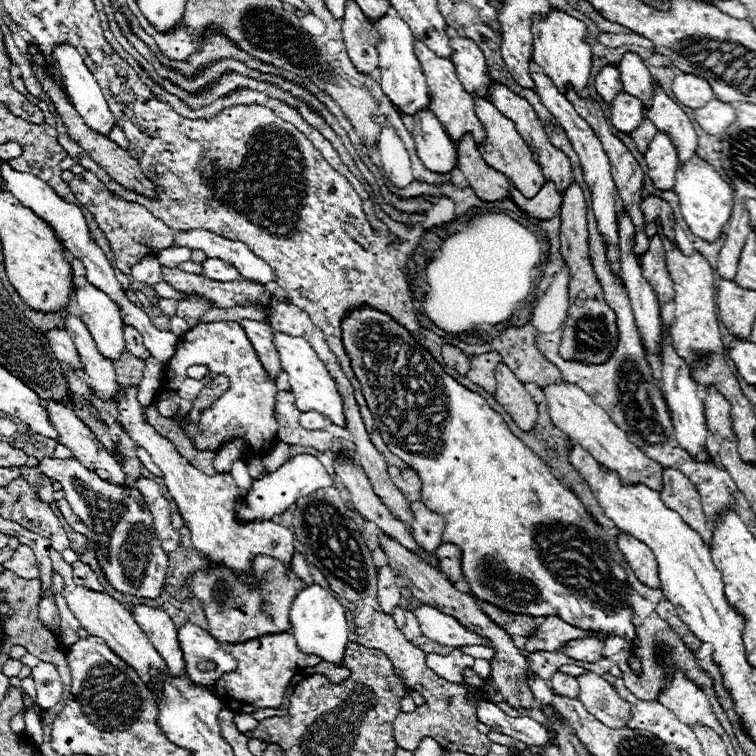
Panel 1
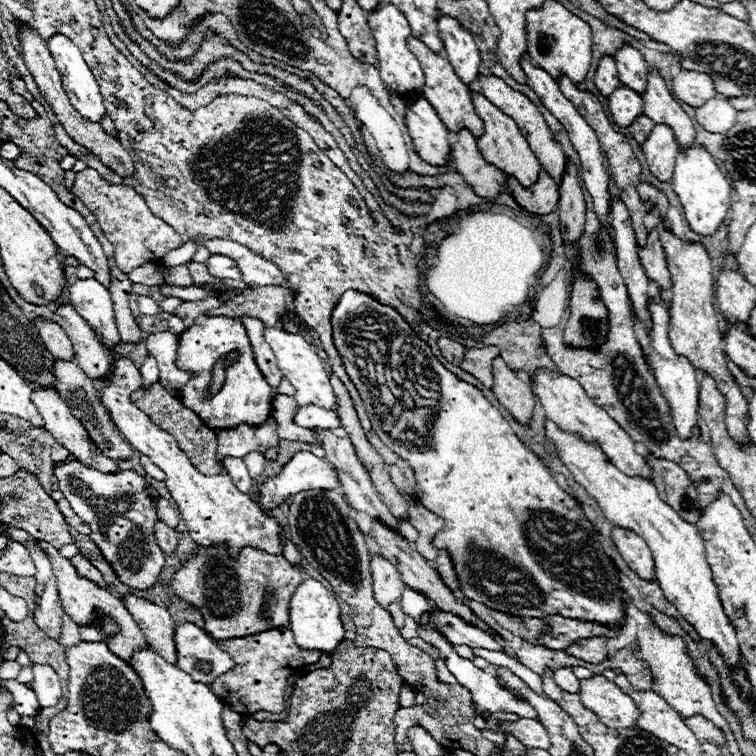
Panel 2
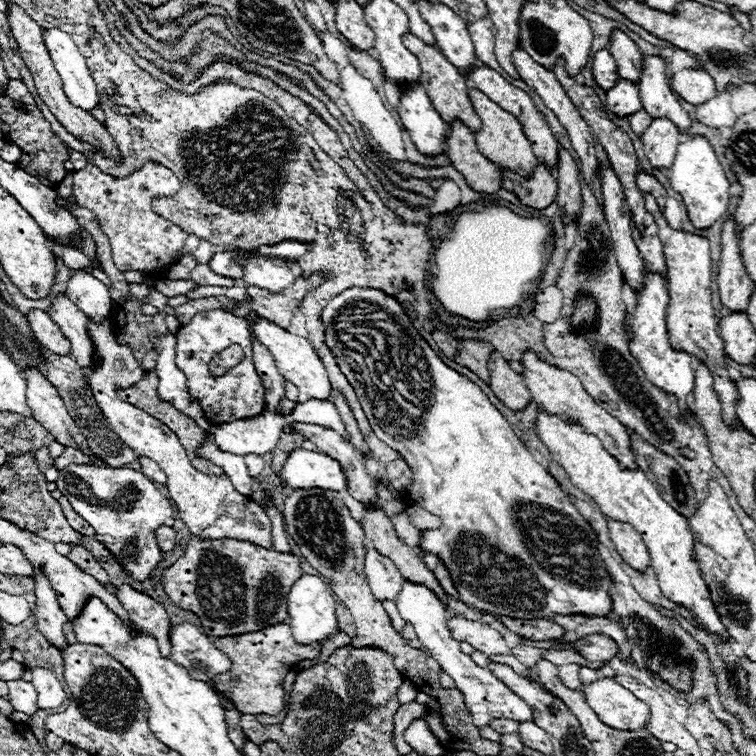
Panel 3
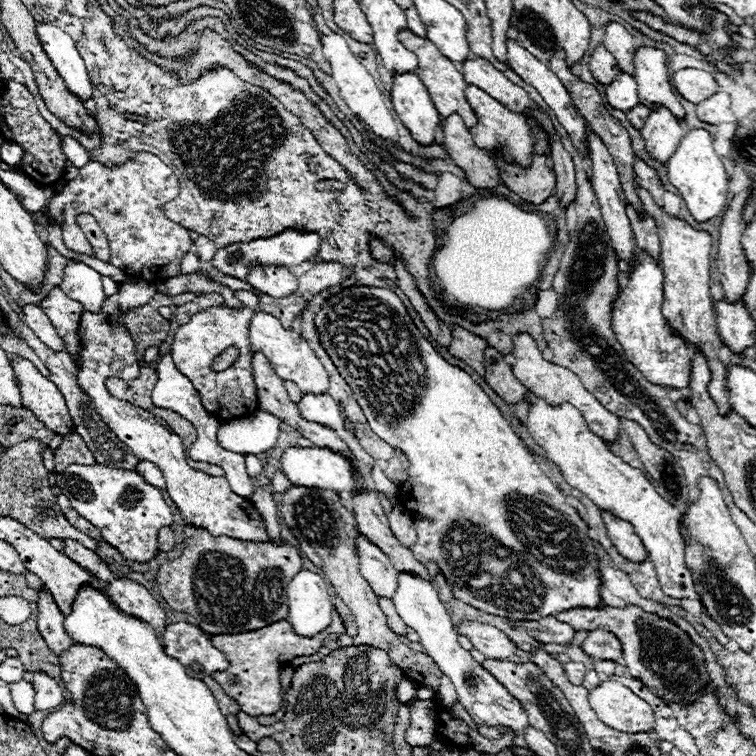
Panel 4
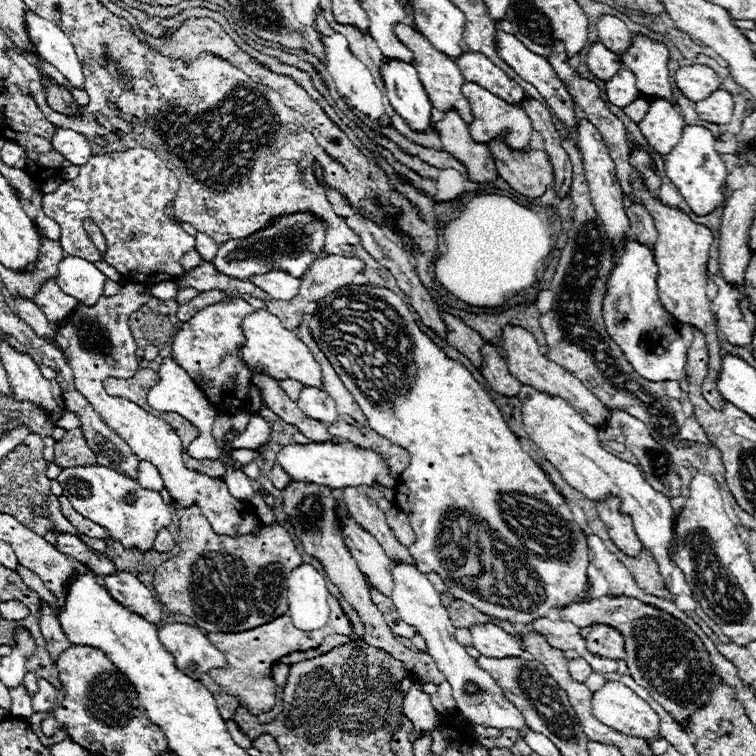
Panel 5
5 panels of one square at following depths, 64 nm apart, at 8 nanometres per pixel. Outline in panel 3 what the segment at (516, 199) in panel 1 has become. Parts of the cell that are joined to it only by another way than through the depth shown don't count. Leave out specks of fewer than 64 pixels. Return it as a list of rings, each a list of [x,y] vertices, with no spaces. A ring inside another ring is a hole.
[[[538,162],[530,178],[522,178],[508,168],[502,168],[502,188],[516,194],[522,204],[532,206],[536,210],[542,210],[550,202],[554,202],[558,190],[556,176],[552,174],[552,170],[546,168],[544,162]]]

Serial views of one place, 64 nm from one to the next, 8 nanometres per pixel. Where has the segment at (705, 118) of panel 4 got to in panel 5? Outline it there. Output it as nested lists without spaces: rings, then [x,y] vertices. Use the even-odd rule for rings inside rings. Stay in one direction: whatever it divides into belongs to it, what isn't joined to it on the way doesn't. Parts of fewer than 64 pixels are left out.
[[[718,88],[708,98],[696,102],[696,112],[706,122],[728,124],[732,120],[732,112],[734,112],[732,94],[726,92],[726,90],[722,90],[722,88]]]

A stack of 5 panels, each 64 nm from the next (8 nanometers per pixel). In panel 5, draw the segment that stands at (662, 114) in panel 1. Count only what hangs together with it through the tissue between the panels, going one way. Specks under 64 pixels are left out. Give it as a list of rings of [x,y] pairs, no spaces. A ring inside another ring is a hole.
[[[636,34],[628,52],[622,56],[624,68],[630,68],[638,76],[638,92],[642,96],[648,96],[650,100],[658,98],[658,96],[674,100],[672,98],[672,84],[670,84],[670,76],[668,76],[668,60],[670,60],[668,46],[664,42],[654,42],[650,38],[646,38],[644,34]]]

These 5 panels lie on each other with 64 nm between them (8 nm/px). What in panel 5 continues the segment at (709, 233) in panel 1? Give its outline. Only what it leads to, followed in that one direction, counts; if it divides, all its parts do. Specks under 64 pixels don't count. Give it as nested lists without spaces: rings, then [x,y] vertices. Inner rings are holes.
[[[684,126],[680,142],[664,156],[664,166],[666,166],[666,176],[668,180],[680,190],[688,206],[692,208],[694,214],[706,216],[710,214],[720,202],[726,200],[726,176],[728,170],[724,162],[720,160],[720,154],[714,148],[716,138],[712,132],[704,126]]]

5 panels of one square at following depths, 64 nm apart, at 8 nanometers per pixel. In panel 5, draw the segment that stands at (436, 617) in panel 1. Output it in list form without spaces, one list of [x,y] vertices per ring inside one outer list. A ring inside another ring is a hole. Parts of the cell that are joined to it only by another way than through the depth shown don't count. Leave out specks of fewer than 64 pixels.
[[[478,624],[472,626],[474,636],[474,648],[482,656],[524,656],[526,650],[522,646],[520,636],[510,636],[506,630],[502,630],[496,624]]]

